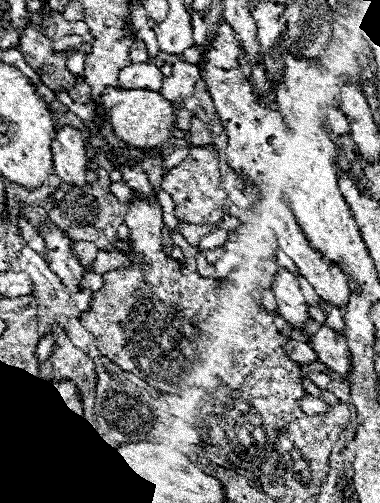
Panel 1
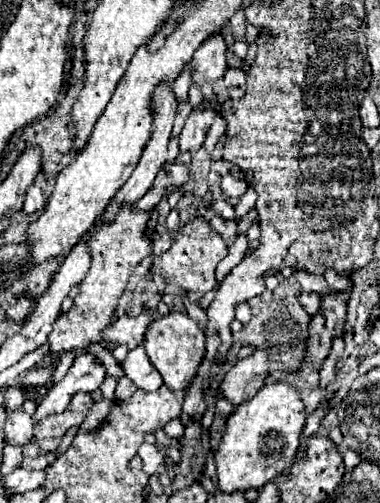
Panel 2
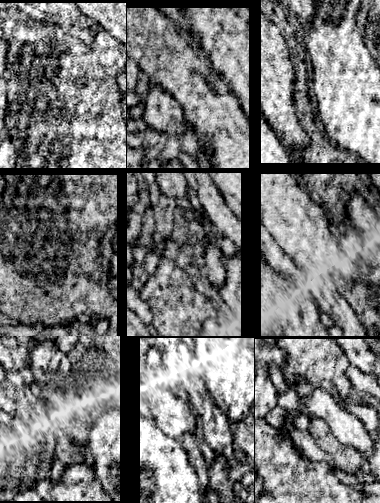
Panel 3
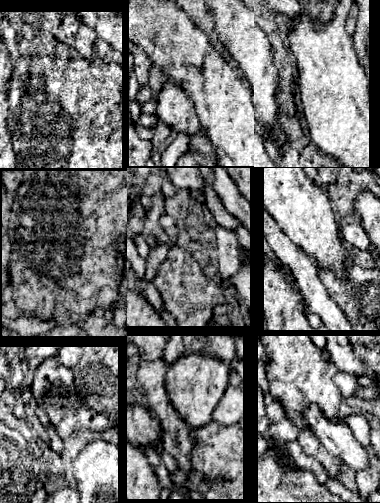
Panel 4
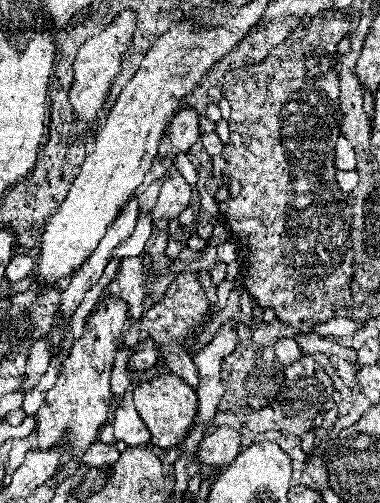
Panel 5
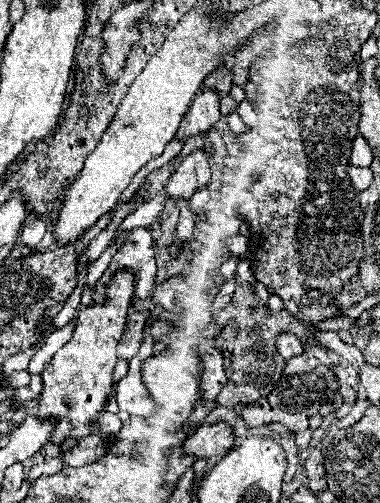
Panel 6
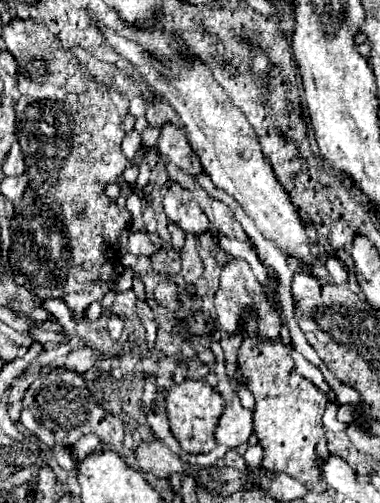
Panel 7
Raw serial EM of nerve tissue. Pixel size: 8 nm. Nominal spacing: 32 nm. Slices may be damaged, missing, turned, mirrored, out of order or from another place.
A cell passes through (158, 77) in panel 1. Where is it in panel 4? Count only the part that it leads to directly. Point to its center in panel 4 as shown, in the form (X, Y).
(235, 403)

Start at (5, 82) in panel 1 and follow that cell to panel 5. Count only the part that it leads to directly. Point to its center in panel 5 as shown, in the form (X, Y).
(249, 496)

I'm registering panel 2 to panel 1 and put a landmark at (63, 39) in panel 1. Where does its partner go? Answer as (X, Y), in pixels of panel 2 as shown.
(163, 454)

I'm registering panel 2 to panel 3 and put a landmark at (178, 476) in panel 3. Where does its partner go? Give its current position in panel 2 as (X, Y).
(237, 446)

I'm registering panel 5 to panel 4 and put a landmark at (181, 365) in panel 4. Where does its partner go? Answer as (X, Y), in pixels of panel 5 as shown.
(179, 383)

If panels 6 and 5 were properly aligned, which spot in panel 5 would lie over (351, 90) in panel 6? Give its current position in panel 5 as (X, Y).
(329, 93)

